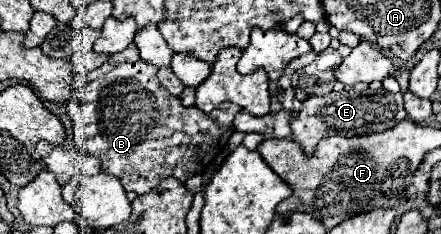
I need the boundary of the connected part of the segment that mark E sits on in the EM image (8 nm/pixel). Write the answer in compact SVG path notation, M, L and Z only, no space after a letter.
M356 84L352 90L330 92L328 96L312 96L308 102L302 102L302 110L298 112L298 120L292 122L292 136L300 142L306 154L314 154L316 144L328 136L364 136L374 132L384 132L396 126L400 120L406 118L406 110L402 106L402 92L398 96L380 90L370 96L370 88L366 84Z

